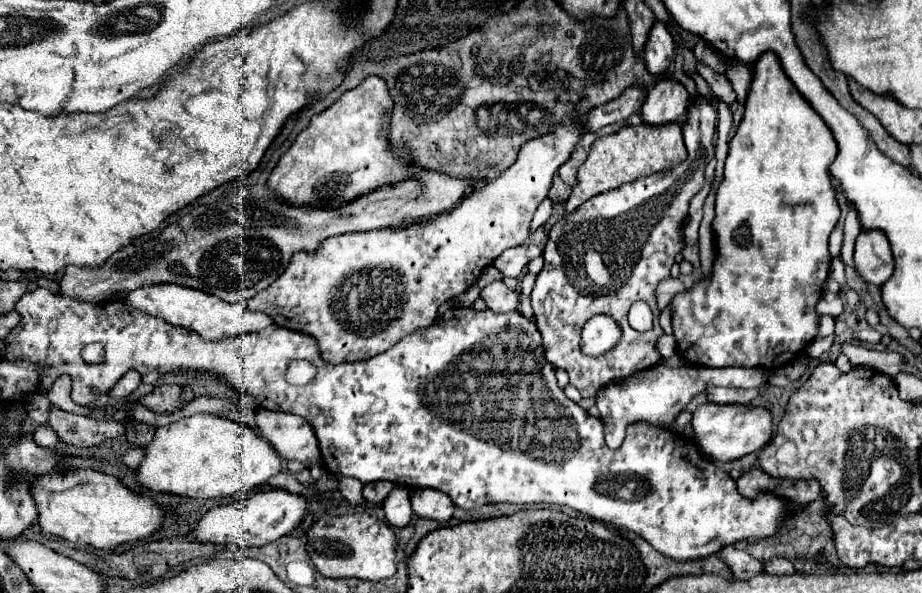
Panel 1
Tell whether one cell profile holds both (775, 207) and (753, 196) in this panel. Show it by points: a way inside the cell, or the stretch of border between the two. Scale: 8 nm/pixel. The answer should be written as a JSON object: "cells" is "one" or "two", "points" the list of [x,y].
{"cells":"one","points":[[762,206]]}

